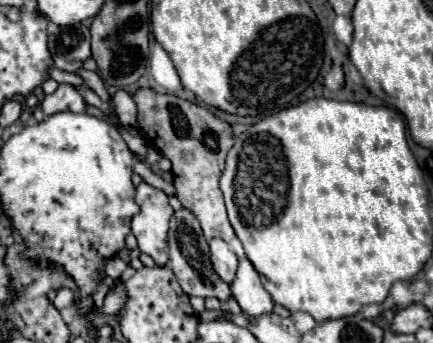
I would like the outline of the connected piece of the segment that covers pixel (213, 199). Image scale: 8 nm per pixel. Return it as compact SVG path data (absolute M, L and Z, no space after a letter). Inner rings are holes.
M140 88L132 94L132 98L138 106L138 126L142 134L148 142L154 142L154 148L158 148L162 156L172 162L174 188L182 206L196 214L206 240L222 238L224 242L230 242L236 234L226 216L224 196L218 184L224 172L226 154L234 144L232 126L220 120L212 110L174 94L158 94L152 88Z

